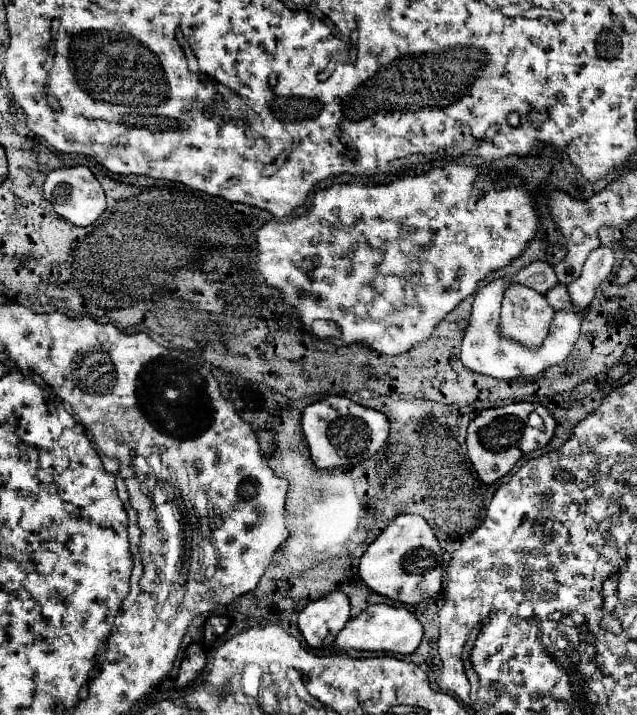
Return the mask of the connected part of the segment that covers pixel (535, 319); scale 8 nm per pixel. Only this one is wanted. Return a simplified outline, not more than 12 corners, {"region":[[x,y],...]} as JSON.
{"region":[[505,289],[501,333],[539,345],[555,309],[541,293]]}

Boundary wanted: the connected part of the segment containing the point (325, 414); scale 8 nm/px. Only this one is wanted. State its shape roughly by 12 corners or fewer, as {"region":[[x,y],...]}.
{"region":[[335,395],[301,425],[317,469],[371,459],[389,419]]}

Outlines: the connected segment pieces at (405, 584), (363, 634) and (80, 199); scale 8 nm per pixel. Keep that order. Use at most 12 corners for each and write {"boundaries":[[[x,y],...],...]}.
{"boundaries":[[[397,515],[359,577],[415,605],[441,591],[441,547],[421,515]],[[369,605],[349,619],[341,651],[409,655],[423,639],[411,611]],[[87,167],[51,171],[43,197],[61,219],[91,225],[105,211]]]}

